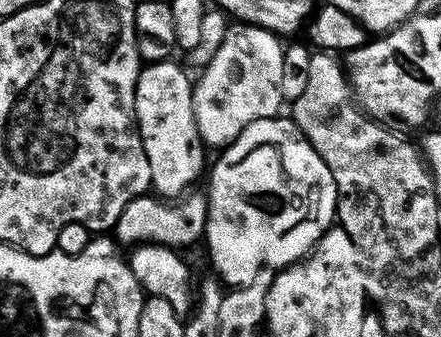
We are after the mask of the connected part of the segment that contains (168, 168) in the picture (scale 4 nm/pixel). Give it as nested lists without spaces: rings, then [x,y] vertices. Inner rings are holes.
[[[174,61],[152,63],[139,70],[136,89],[134,90],[134,122],[138,125],[138,132],[142,138],[142,148],[148,157],[151,188],[162,197],[181,196],[183,192],[194,185],[192,183],[202,165],[202,155],[197,151],[197,147],[200,147],[200,140],[198,138],[198,126],[194,120],[192,79],[189,79],[174,64]]]

